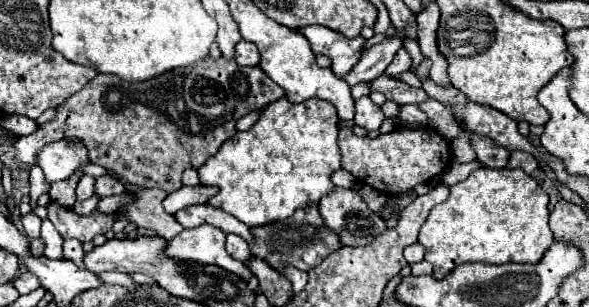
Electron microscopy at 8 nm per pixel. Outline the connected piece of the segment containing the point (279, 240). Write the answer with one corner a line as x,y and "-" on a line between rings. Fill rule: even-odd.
309,204
307,209
297,209
290,221
274,223
272,227
252,227
250,233
254,237
254,241
248,245
250,253
256,259
266,261
278,273
282,273
286,265
292,265
300,271
310,271
314,265
322,263
332,251
340,249
340,239
336,239
336,235
332,235
324,227
317,204
-
304,229
310,229
310,231
304,231

